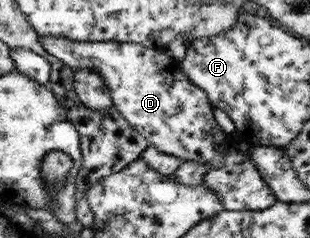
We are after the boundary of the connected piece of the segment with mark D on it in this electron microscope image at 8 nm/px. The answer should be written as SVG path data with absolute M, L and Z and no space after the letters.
M41 36L39 40L53 57L65 65L99 72L106 80L116 110L160 152L181 158L183 162L197 160L209 164L212 169L202 183L220 197L225 210L261 211L278 202L273 188L262 178L257 163L250 155L238 150L239 138L225 133L217 125L210 97L189 78L173 56L140 43L78 42L55 36Z

